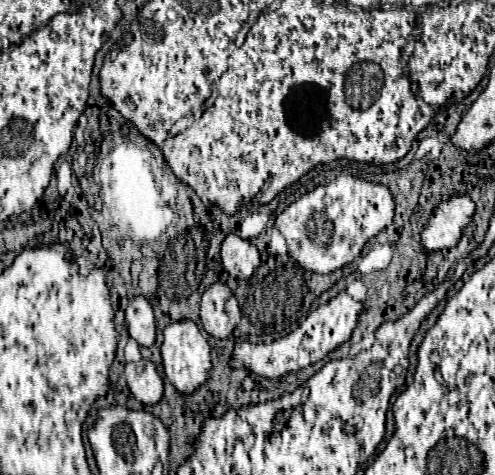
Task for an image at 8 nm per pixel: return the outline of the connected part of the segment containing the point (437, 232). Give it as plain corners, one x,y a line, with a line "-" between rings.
456,192
454,196
440,200
428,218
424,232
420,234
422,252
432,254
444,248
454,248
464,230
470,226
474,214
476,204
468,192

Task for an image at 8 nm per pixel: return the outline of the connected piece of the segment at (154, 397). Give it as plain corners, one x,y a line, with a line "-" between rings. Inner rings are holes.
142,358
140,362
128,362
124,374
132,396
142,404
156,404
162,398
162,378
150,360

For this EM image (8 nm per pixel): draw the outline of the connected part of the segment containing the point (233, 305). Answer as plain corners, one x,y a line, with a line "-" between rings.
224,282
210,284
200,300
200,320
214,338
226,338
240,322
240,306

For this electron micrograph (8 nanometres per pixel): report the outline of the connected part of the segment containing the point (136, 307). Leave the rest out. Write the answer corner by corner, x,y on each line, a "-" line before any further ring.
136,296
126,306
126,328
130,338
134,338
140,346
152,346
156,340
156,324
152,306
144,296

